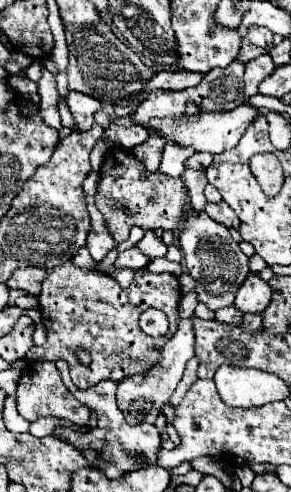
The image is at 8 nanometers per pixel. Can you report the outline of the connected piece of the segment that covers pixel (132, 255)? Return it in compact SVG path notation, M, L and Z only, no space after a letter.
M137 246L121 252L115 260L115 268L129 268L129 270L141 270L151 262L151 258L147 258Z

